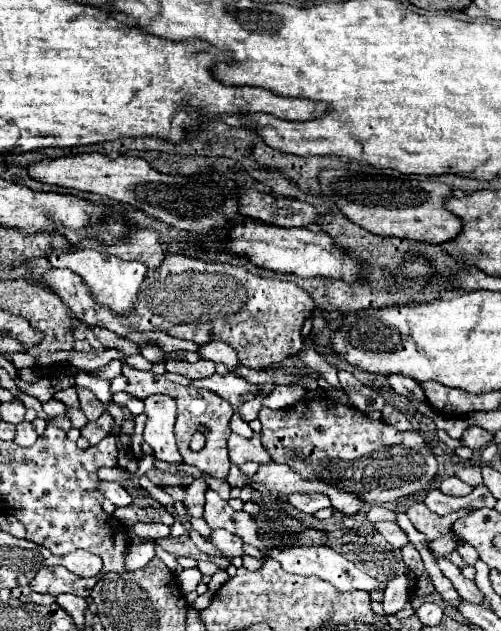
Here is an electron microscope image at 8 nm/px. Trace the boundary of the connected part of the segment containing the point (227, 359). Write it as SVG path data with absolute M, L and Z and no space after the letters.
M208 342L204 346L200 346L198 356L202 360L212 360L212 362L222 362L228 368L236 368L240 366L240 362L236 360L236 354L232 352L230 346L226 346L224 342Z

